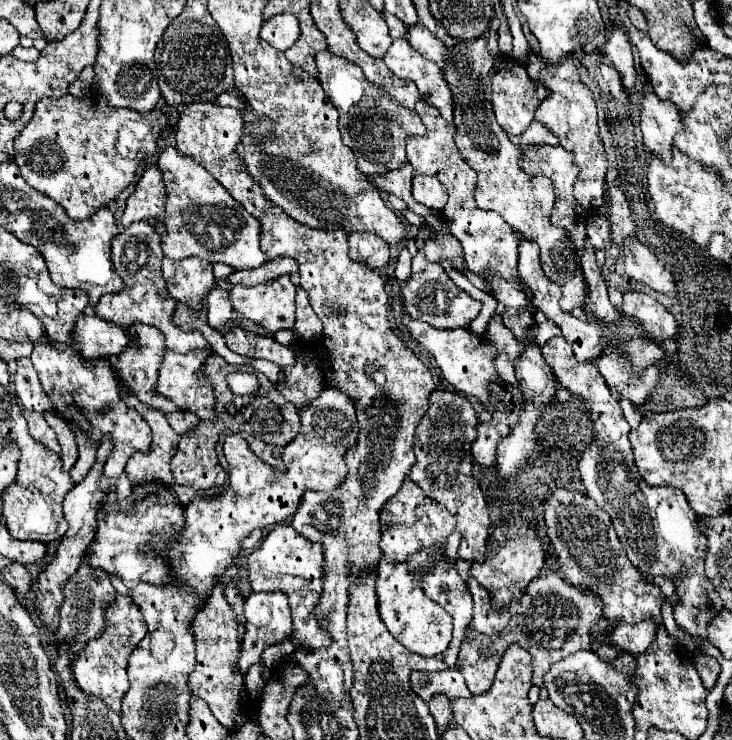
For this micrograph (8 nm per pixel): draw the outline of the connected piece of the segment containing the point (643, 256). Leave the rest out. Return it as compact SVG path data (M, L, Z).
M633 238L631 242L625 242L623 256L625 256L625 262L623 262L625 272L633 280L643 282L657 292L669 294L671 298L677 298L677 286L671 270L667 270L665 264L661 264L657 256L647 246L643 246L637 238Z

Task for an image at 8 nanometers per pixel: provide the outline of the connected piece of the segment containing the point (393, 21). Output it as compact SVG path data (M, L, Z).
M383 12L383 18L385 18L385 22L387 22L387 26L389 26L389 34L393 36L393 38L405 38L405 34L407 34L407 24L403 24L401 20L397 20L393 14L389 14L389 12Z

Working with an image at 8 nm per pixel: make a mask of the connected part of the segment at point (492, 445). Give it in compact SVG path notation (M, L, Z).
M503 402L497 404L497 410L493 412L489 422L481 422L477 426L477 440L473 442L473 458L481 466L493 466L495 456L497 456L497 444L503 436L511 432L509 420L507 420L509 410L505 408Z

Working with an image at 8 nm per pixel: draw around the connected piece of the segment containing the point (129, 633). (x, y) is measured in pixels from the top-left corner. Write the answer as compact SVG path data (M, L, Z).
M117 594L115 606L107 610L107 630L103 638L97 638L97 642L91 642L91 646L83 652L83 656L75 660L73 676L79 688L85 694L97 696L113 712L121 714L121 700L129 690L129 682L127 682L129 654L137 648L137 644L145 638L145 634L147 634L147 624L143 622L143 614L139 614L139 608L135 606L135 602L131 602L129 596Z

